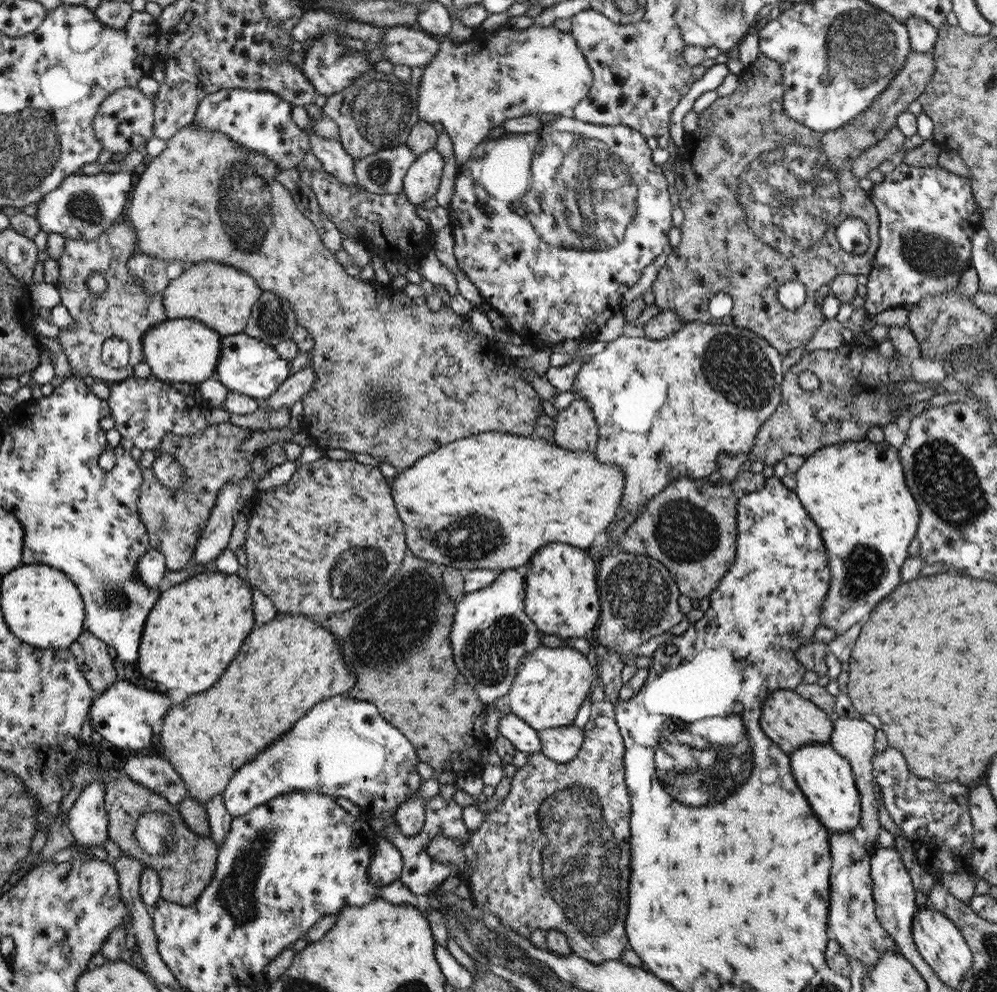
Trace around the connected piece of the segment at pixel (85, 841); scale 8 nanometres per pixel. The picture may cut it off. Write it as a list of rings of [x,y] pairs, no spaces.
[[[94,779],[80,793],[73,808],[67,812],[65,825],[82,846],[104,846],[108,838],[108,814],[105,810],[106,790],[100,780]]]

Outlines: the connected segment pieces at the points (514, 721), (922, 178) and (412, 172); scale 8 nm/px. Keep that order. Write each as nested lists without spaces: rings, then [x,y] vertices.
[[[512,712],[506,717],[502,717],[499,722],[499,731],[522,753],[532,754],[541,751],[538,731],[534,730],[527,722],[524,722]]]
[[[895,161],[895,168],[884,174],[884,180],[868,192],[879,214],[879,246],[874,254],[872,271],[868,274],[864,310],[876,317],[888,308],[909,308],[927,296],[956,288],[963,273],[972,266],[972,239],[981,228],[981,210],[976,204],[969,179],[936,167],[912,167]]]
[[[435,146],[426,153],[417,155],[403,180],[403,190],[406,191],[410,202],[416,205],[424,204],[436,194],[444,164],[446,159]]]

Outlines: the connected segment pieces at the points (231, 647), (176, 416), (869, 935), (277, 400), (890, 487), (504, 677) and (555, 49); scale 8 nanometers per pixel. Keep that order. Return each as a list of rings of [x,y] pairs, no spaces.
[[[208,571],[161,591],[160,600],[153,606],[145,622],[144,639],[140,646],[140,660],[136,662],[140,673],[163,689],[184,690],[197,695],[213,688],[224,676],[228,664],[237,658],[244,640],[254,628],[253,590],[240,575]]]
[[[152,374],[147,378],[132,376],[124,381],[116,381],[110,388],[110,393],[107,402],[110,402],[112,408],[115,429],[120,432],[121,437],[130,438],[134,446],[142,451],[156,449],[166,433],[190,437],[202,436],[202,433],[206,432],[204,426],[207,420],[204,414],[200,414],[200,406],[204,402],[196,402],[196,397],[190,398],[181,394]]]
[[[836,832],[829,835],[832,854],[830,867],[830,911],[828,911],[828,936],[840,944],[840,948],[851,958],[860,958],[864,966],[864,974],[874,968],[876,960],[886,954],[886,950],[901,954],[892,935],[882,927],[876,914],[873,900],[873,881],[871,878],[872,850],[860,846],[852,832]]]
[[[310,364],[300,371],[292,373],[292,376],[280,386],[277,392],[268,398],[269,406],[266,408],[290,410],[294,403],[302,399],[312,388],[314,376],[316,376],[316,371],[314,371],[314,367],[310,367]]]
[[[866,438],[860,439],[860,441],[842,441],[836,444],[831,444],[821,449],[818,449],[814,454],[809,455],[801,467],[795,472],[795,491],[798,495],[802,505],[806,507],[806,511],[812,519],[814,524],[818,525],[818,530],[821,533],[821,538],[826,547],[826,553],[828,553],[828,567],[830,567],[830,590],[826,594],[826,600],[822,602],[822,624],[835,631],[835,636],[844,634],[852,624],[860,622],[860,618],[864,614],[868,614],[882,598],[886,598],[898,584],[900,584],[900,571],[902,571],[902,565],[906,562],[906,559],[910,556],[908,554],[908,546],[914,540],[917,534],[917,528],[920,520],[920,511],[914,496],[910,492],[906,479],[904,476],[904,468],[900,462],[898,456],[899,449],[886,442],[871,442]]]
[[[501,571],[500,575],[485,589],[464,594],[456,601],[454,622],[450,630],[450,644],[455,665],[466,678],[466,682],[474,689],[478,700],[490,707],[499,698],[506,698],[514,682],[518,664],[522,658],[538,648],[542,648],[542,632],[528,617],[524,610],[524,576],[517,571]]]
[[[531,25],[530,27],[522,30],[514,30],[512,28],[502,28],[493,32],[490,37],[484,30],[480,30],[477,35],[473,36],[470,40],[464,43],[452,42],[452,40],[441,39],[440,48],[438,54],[432,58],[433,60],[424,68],[423,74],[418,84],[418,116],[420,119],[424,119],[429,123],[435,124],[441,122],[443,128],[450,135],[452,146],[454,148],[454,158],[458,165],[462,165],[462,162],[466,162],[470,159],[470,156],[474,153],[477,146],[484,140],[487,140],[488,134],[492,128],[500,126],[504,121],[511,118],[525,117],[525,116],[537,116],[537,114],[560,114],[570,115],[572,110],[576,108],[576,105],[584,98],[588,96],[589,90],[593,85],[593,74],[590,66],[585,60],[584,53],[580,50],[574,36],[570,33],[563,32],[555,26],[542,26]]]

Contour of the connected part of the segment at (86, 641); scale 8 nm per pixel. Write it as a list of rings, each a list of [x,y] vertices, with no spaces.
[[[84,629],[81,636],[68,648],[77,658],[85,677],[92,683],[96,695],[100,695],[117,681],[114,659],[108,654],[108,648],[109,644],[88,629]]]

